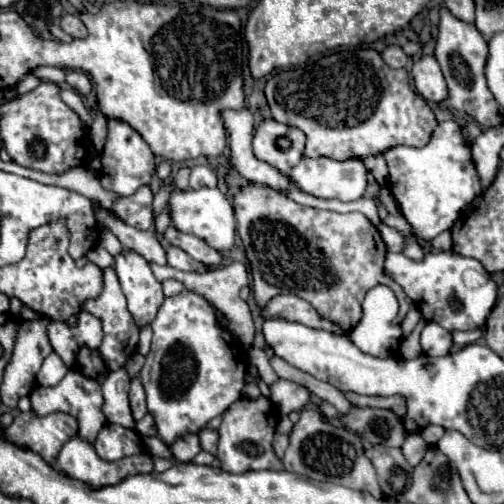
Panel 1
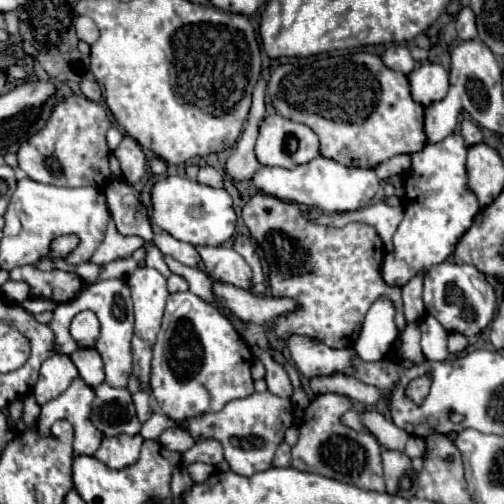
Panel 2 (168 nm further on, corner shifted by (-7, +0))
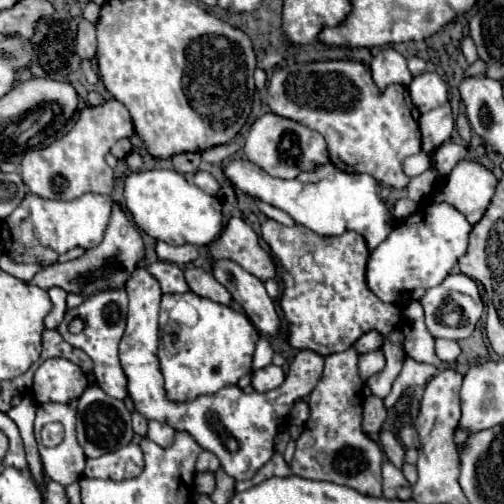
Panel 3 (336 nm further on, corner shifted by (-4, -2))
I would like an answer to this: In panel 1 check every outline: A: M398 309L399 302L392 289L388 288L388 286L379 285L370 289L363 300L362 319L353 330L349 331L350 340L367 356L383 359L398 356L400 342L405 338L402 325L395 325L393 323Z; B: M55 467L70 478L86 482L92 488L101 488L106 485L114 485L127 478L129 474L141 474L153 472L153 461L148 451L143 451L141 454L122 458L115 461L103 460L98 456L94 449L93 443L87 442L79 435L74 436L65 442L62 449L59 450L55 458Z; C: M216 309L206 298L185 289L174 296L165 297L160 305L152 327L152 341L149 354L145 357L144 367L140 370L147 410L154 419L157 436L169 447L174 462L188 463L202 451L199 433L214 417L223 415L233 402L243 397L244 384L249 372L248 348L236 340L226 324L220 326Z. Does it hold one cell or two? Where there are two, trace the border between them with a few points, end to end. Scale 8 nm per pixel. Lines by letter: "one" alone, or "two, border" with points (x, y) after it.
A: one
B: one
C: two, border (198, 435), (196, 433), (186, 433), (169, 447)

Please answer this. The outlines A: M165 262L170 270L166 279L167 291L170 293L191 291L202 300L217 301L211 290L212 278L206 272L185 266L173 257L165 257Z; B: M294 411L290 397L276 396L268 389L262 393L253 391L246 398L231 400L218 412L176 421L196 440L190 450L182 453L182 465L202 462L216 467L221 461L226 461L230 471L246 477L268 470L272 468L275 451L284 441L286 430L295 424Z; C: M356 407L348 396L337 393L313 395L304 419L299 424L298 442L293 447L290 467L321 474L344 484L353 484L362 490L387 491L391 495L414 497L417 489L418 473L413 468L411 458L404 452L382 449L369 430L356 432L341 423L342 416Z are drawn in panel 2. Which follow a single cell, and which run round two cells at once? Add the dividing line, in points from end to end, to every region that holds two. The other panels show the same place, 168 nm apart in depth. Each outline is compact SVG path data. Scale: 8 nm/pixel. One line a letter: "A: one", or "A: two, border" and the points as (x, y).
A: two, border (170, 273), (174, 272), (180, 275), (188, 284), (189, 290)
B: two, border (196, 441), (207, 438), (215, 439), (222, 447), (224, 460)
C: two, border (382, 449), (381, 465), (386, 490)

